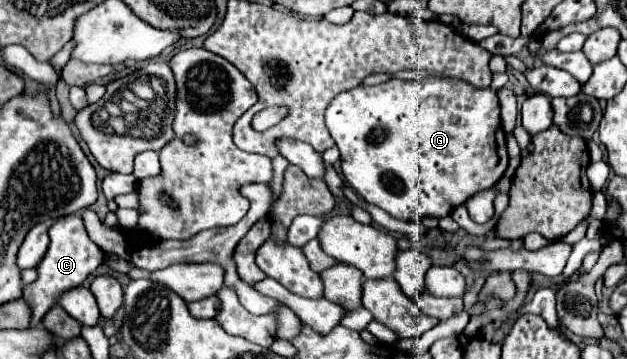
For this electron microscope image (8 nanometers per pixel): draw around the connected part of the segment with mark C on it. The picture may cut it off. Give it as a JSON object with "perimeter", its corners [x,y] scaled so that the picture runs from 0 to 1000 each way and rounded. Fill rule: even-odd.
{"perimeter":[[[108,599],[108,604],[93,610],[77,638],[77,655],[80,655],[80,688],[57,744],[61,777],[54,788],[35,799],[35,833],[45,844],[45,855],[51,866],[48,911],[61,911],[67,883],[80,866],[80,855],[89,850],[93,833],[105,811],[112,811],[118,799],[128,799],[134,788],[134,777],[166,727],[163,694],[140,660],[128,599]]]}

